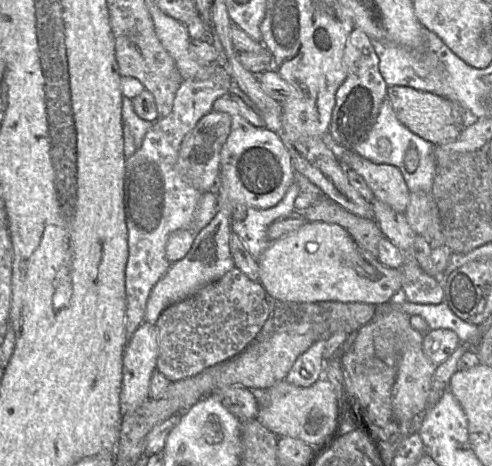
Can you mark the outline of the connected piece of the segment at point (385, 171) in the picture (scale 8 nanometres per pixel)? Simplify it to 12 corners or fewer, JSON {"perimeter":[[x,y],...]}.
{"perimeter":[[334,149],[377,200],[404,213],[410,191],[400,170],[353,149]]}

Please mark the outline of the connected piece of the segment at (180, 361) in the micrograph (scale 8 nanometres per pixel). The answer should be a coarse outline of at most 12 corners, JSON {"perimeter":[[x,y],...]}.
{"perimeter":[[234,267],[159,316],[171,382],[234,358],[270,314]]}

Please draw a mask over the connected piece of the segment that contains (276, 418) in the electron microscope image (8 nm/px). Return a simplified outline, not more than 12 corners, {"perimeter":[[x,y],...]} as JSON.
{"perimeter":[[282,380],[256,419],[278,438],[315,448],[335,425],[328,380]]}

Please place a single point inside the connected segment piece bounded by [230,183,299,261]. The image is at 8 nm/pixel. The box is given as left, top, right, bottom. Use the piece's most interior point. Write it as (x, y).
(252, 230)

